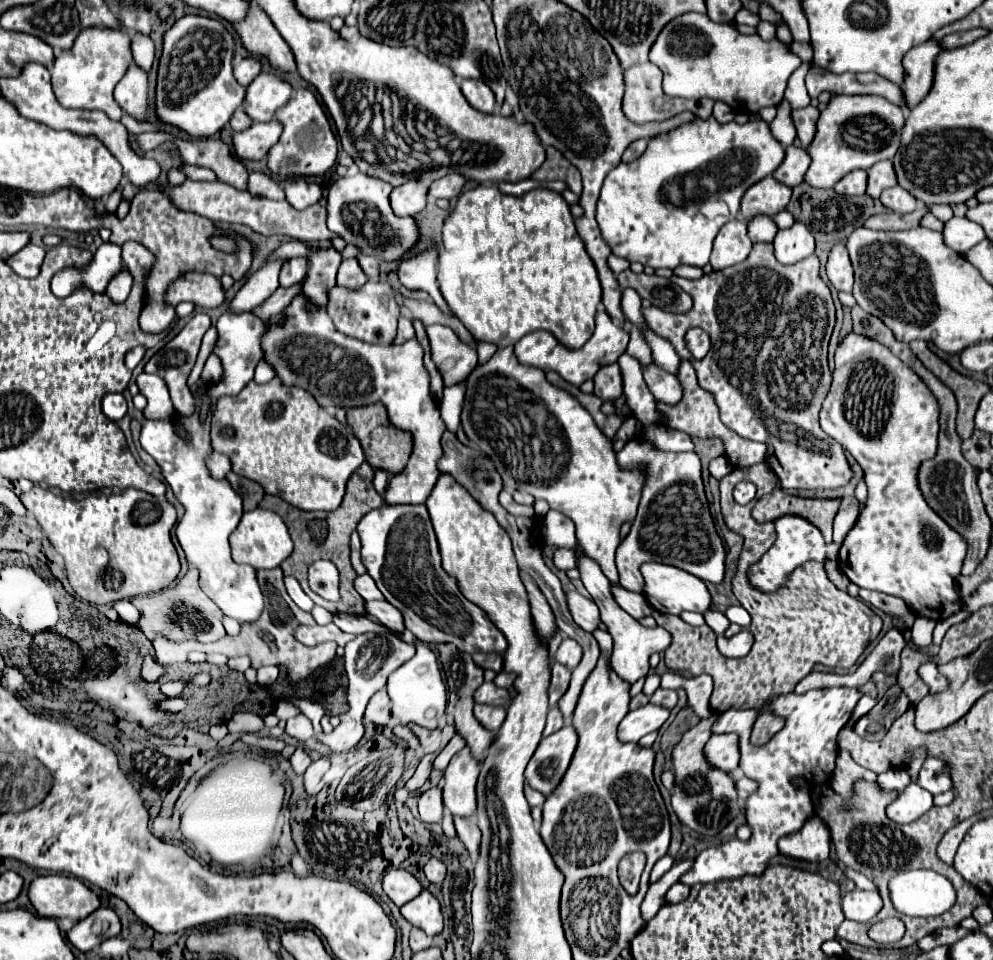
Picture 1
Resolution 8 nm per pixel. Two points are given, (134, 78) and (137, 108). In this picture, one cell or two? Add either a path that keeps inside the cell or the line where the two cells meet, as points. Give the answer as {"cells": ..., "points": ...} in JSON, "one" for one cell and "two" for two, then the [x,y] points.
{"cells":"one","points":[[139,99]]}

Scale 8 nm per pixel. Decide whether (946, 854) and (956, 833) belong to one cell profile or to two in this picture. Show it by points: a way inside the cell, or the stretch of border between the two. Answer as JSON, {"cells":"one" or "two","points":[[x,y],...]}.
{"cells":"one","points":[[952,842]]}

